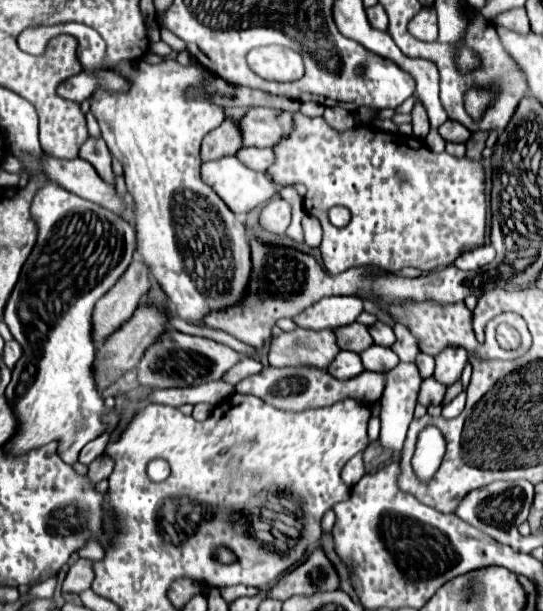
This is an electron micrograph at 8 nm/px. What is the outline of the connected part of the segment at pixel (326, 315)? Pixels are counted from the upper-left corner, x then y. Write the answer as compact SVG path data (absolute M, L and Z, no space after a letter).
M327 296L297 314L293 322L307 330L335 330L339 326L353 324L361 312L363 300L357 296Z

